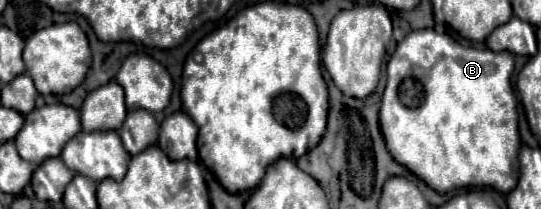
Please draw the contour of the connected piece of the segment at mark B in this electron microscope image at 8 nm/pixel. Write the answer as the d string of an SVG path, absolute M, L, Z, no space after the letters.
M420 29L408 33L406 39L398 43L386 71L388 83L380 107L380 131L384 133L388 151L400 165L410 169L436 193L467 187L494 187L508 193L516 187L521 140L516 113L518 101L512 89L512 53L466 47L450 35L440 35L434 29Z

